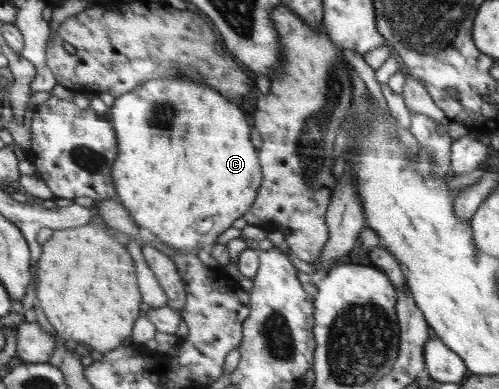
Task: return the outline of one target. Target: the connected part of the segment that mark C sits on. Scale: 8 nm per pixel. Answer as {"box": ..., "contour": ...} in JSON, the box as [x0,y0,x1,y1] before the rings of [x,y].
{"box":[110,76,261,252],"contour":[[[174,76],[173,78],[156,78],[155,80],[145,82],[143,85],[137,86],[127,94],[123,94],[116,98],[112,107],[110,107],[110,122],[112,126],[117,126],[116,139],[121,142],[121,158],[117,159],[117,166],[113,167],[112,178],[117,178],[117,196],[121,200],[121,205],[127,209],[132,221],[141,229],[149,229],[159,240],[163,240],[167,246],[177,248],[183,251],[196,252],[200,248],[210,247],[215,240],[233,226],[233,222],[247,213],[252,205],[255,204],[256,196],[259,193],[261,182],[261,168],[257,160],[257,150],[251,144],[251,128],[247,128],[247,120],[245,114],[241,114],[241,110],[233,104],[233,101],[225,100],[221,94],[215,94],[213,90],[199,86],[192,80],[184,76]]]}

